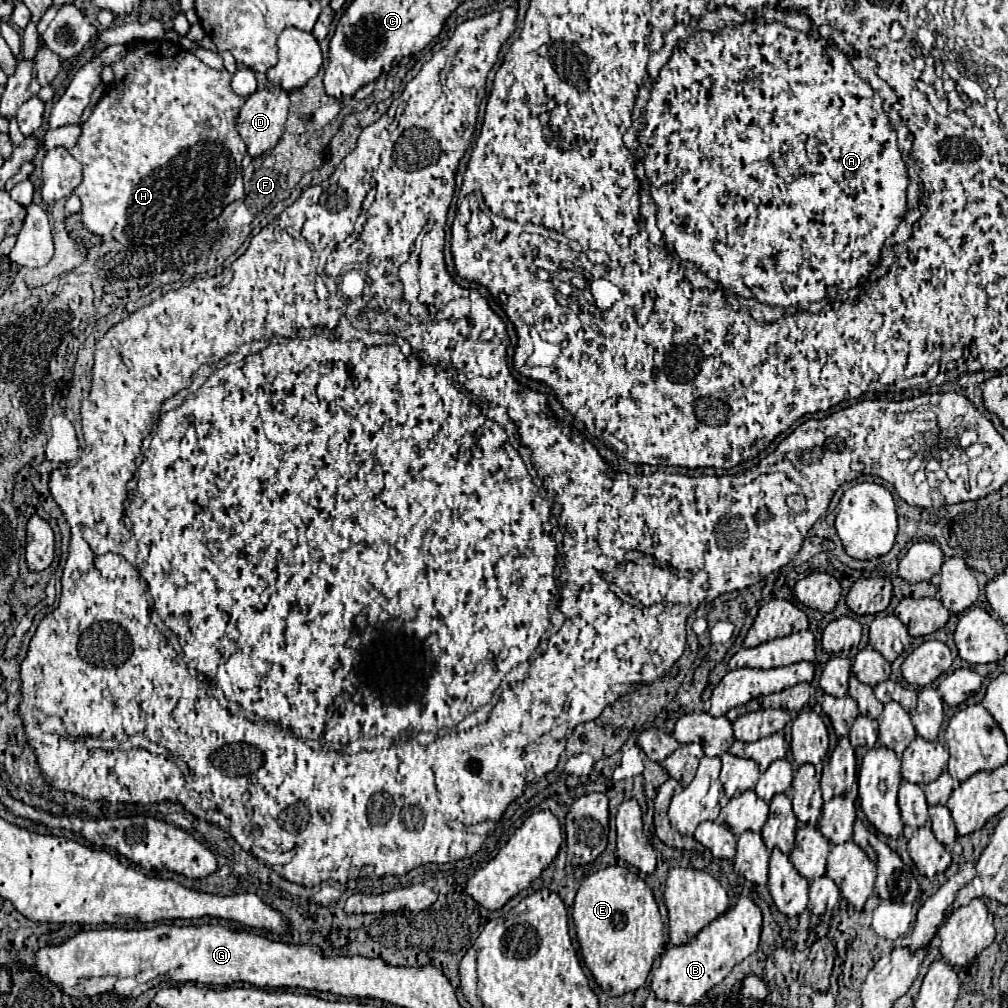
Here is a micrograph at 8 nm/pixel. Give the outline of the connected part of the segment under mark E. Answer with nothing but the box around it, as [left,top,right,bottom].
[572,865,664,997]

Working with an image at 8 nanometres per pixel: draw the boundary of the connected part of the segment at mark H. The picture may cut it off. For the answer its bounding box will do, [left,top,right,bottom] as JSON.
[70,41,246,245]

